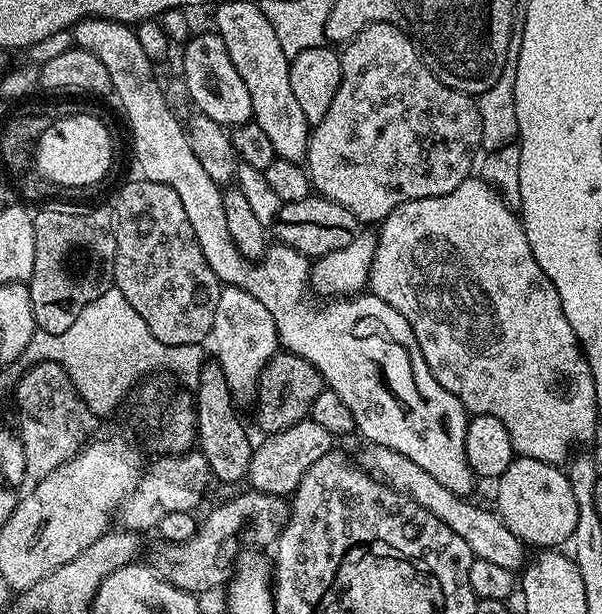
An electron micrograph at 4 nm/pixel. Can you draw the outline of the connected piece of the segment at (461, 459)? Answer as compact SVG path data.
M88 16L85 20L81 20L73 25L71 31L76 47L95 54L95 58L99 58L99 62L103 62L103 66L107 66L107 75L111 77L112 95L117 95L117 100L121 103L121 112L125 115L126 122L129 123L130 134L133 135L133 156L137 159L138 166L141 167L140 175L151 182L163 182L163 186L171 186L171 190L175 190L175 194L179 194L179 199L183 202L183 211L187 214L187 222L191 222L191 230L195 230L195 238L199 238L199 250L203 250L203 258L207 258L207 266L211 266L211 270L215 270L217 279L221 281L222 285L229 286L229 284L234 284L235 287L242 288L247 295L254 296L257 299L254 301L260 307L266 308L269 311L271 318L275 318L278 345L284 351L294 352L299 358L307 358L307 362L311 362L311 366L315 366L315 370L319 370L324 387L331 389L335 394L339 394L339 398L343 398L343 403L347 405L347 410L351 410L351 414L353 415L353 423L356 431L358 433L361 431L369 439L366 441L370 445L378 444L387 450L395 450L399 454L403 454L403 458L411 458L411 462L416 462L418 466L423 466L423 470L427 470L427 474L431 474L431 478L435 478L435 482L447 486L447 490L451 490L462 498L472 497L474 495L472 492L475 473L467 462L467 450L465 449L467 426L469 425L470 417L467 415L464 406L459 402L459 398L455 398L455 394L451 394L451 390L443 390L443 386L439 386L435 374L431 374L431 370L423 358L423 350L419 350L419 342L415 338L415 334L411 330L407 318L403 318L403 314L399 314L399 310L395 310L395 306L387 306L387 302L383 302L383 298L372 294L354 294L344 298L329 298L321 302L325 304L321 304L317 308L316 302L313 301L314 293L311 291L310 257L305 257L300 252L300 247L292 244L282 244L280 242L270 243L265 255L256 262L243 258L243 254L239 254L239 250L227 230L227 214L223 211L222 189L215 181L211 180L210 175L203 170L202 163L199 162L198 158L195 158L195 151L191 148L186 125L184 123L181 125L177 121L177 116L173 113L172 106L169 105L168 100L165 98L165 92L161 89L161 84L157 81L156 74L153 73L155 61L147 57L146 51L142 49L142 44L139 43L136 31L128 24L121 24L118 20L108 20L102 16Z

